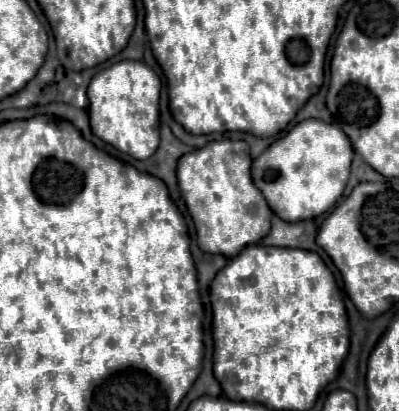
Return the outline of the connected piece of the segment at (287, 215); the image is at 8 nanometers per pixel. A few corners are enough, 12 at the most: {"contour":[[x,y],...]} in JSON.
{"contour":[[296,123],[254,159],[280,219],[314,219],[344,193],[342,129]]}

